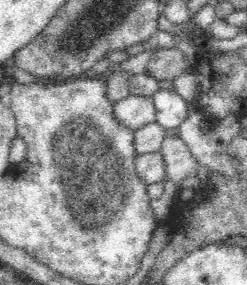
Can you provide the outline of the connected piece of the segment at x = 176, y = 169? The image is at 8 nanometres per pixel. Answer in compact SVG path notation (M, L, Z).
M167 139L160 150L162 150L164 162L166 162L164 164L166 165L164 180L172 180L176 183L176 188L188 173L196 173L192 169L196 166L197 159L192 157L192 153L184 141L178 140L175 144L174 141Z

